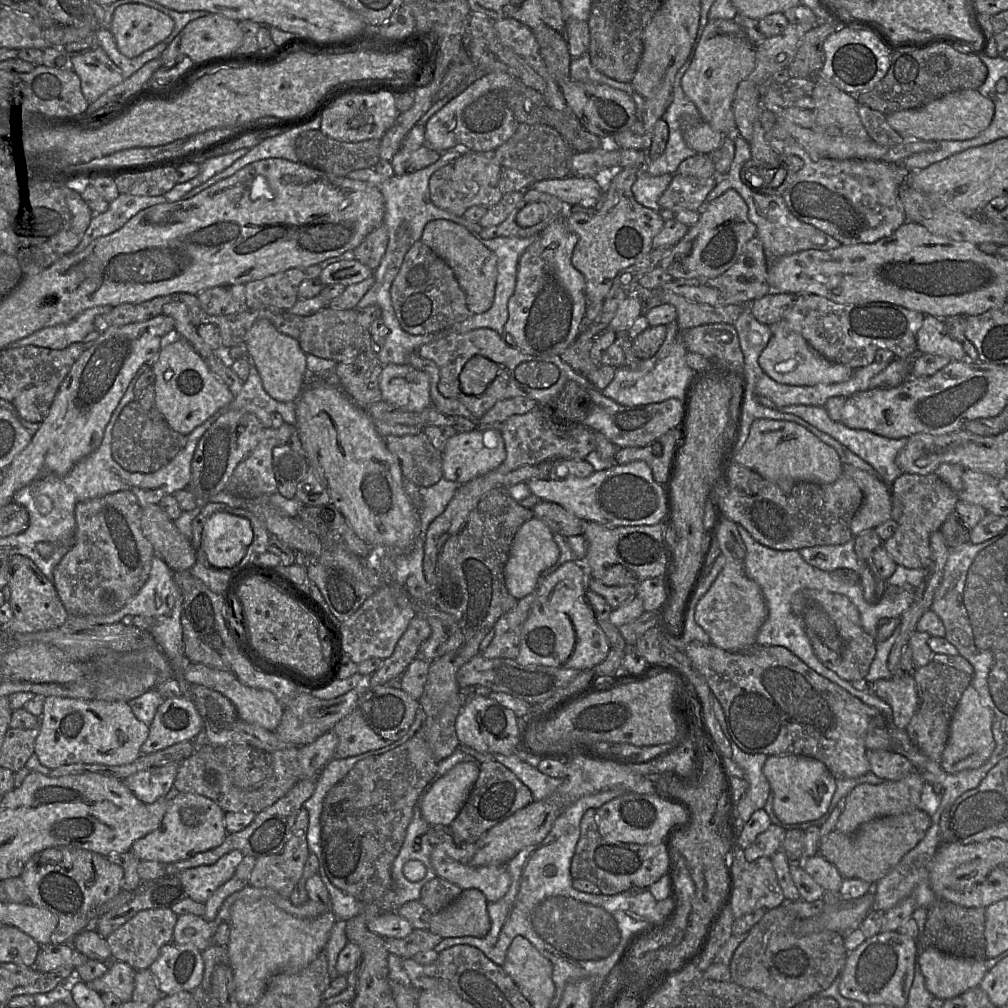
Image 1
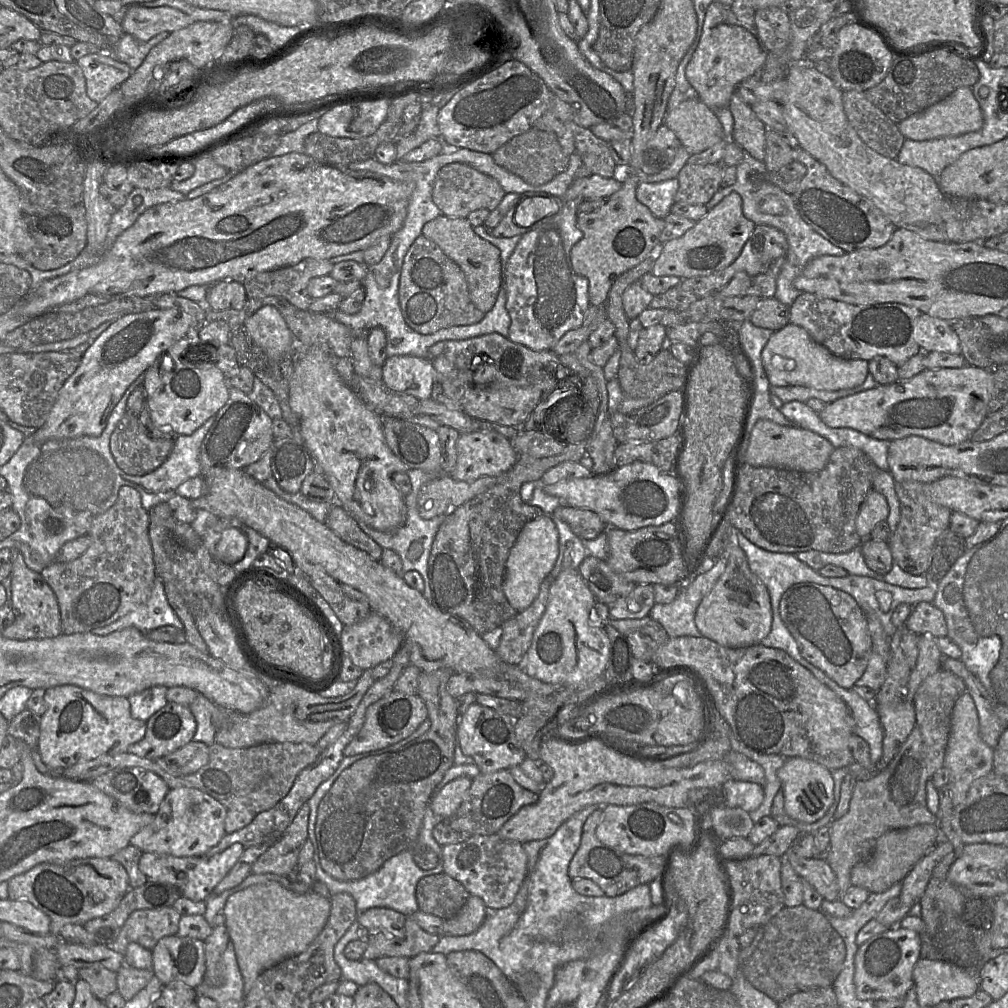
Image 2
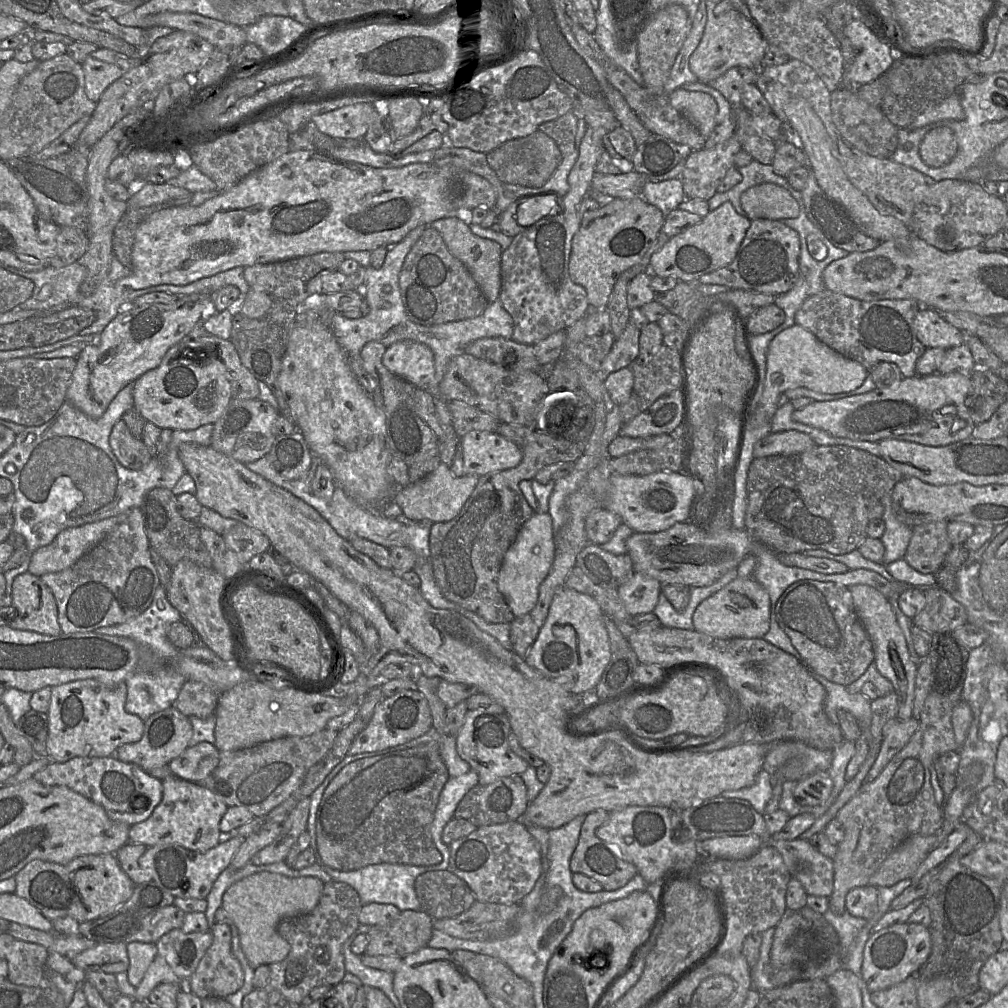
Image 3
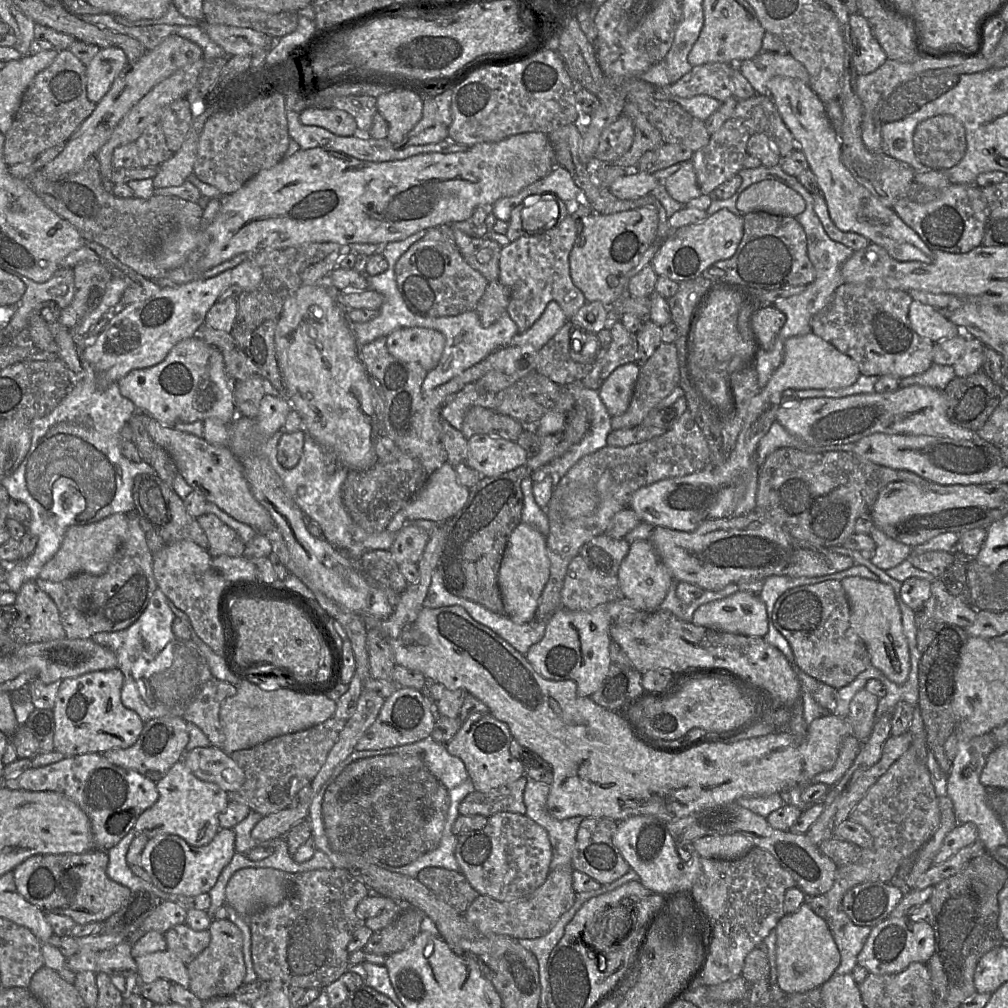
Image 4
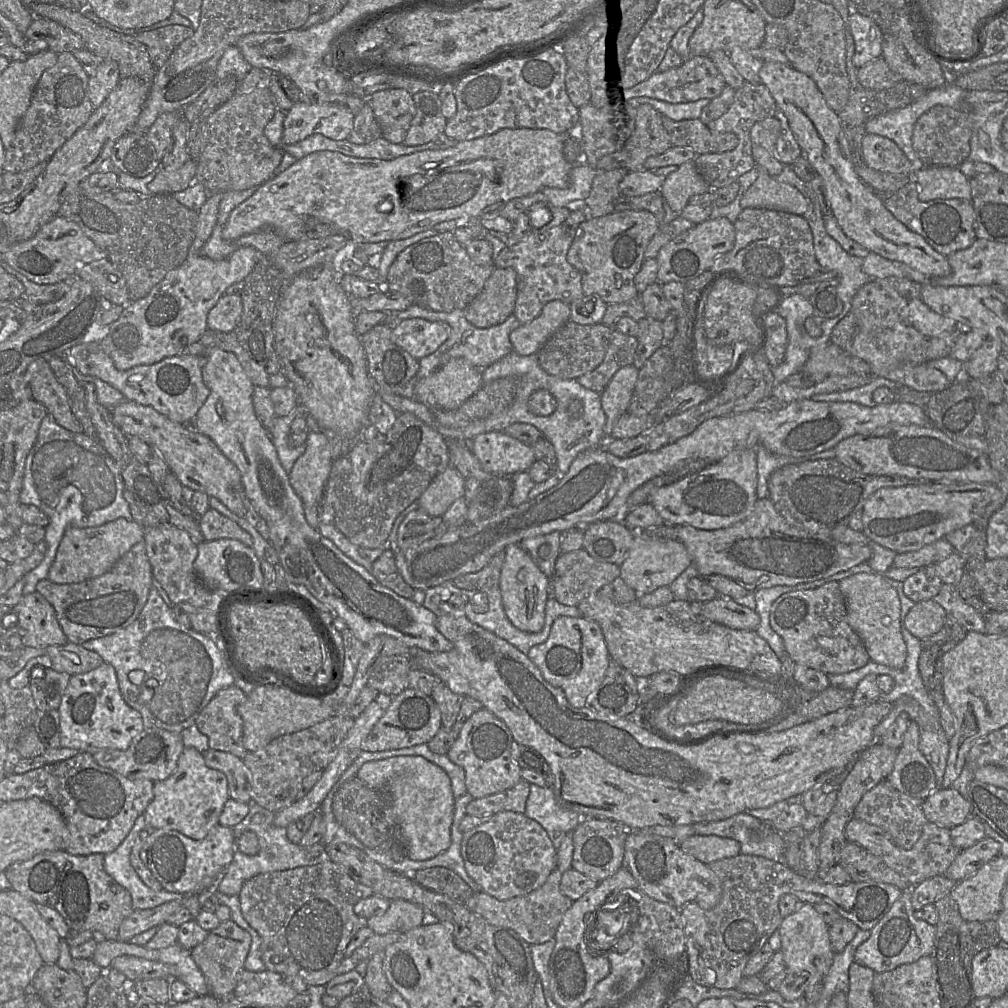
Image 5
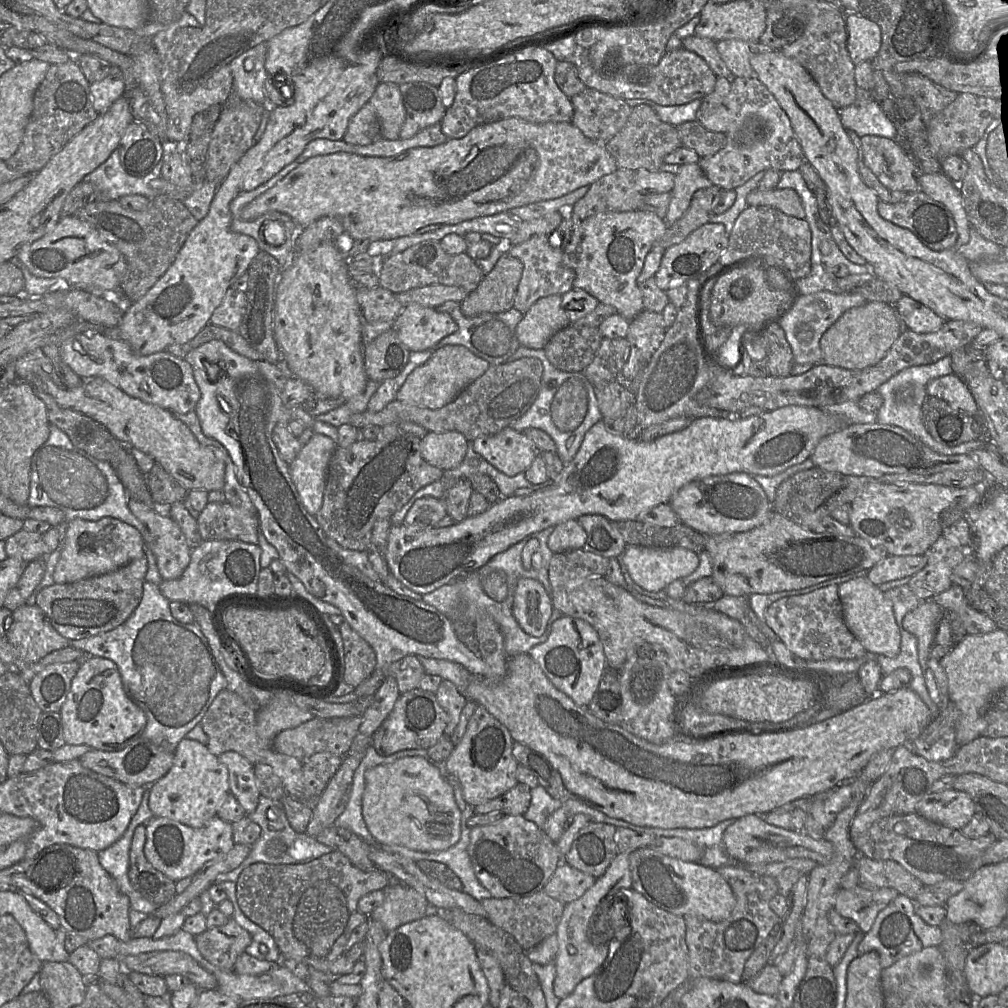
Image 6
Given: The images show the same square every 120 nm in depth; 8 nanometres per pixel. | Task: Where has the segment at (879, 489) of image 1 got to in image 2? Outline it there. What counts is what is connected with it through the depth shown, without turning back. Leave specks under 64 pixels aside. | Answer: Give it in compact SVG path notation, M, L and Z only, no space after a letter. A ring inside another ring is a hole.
M872 489L863 502L856 518L856 531L862 539L869 535L877 524L886 521L889 505L884 495Z

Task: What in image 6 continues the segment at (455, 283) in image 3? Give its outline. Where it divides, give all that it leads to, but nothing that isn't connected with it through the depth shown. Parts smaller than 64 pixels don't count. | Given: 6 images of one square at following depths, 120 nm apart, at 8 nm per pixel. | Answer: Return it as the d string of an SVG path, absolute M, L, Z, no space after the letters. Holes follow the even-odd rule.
M423 241L378 261L379 285L394 294L429 285L457 286L473 292L484 277L476 261L466 252L448 254L440 241Z

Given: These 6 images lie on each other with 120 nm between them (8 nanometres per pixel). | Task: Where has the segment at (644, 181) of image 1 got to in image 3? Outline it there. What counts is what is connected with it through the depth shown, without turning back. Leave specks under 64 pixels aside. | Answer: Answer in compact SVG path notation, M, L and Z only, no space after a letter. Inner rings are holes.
M679 177L661 182L646 181L640 196L649 204L659 208L665 217L686 199Z

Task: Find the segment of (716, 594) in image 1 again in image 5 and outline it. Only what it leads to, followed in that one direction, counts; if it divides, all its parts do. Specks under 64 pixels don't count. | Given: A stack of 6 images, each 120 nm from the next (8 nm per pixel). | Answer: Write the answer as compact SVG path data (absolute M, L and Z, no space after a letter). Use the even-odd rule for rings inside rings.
M717 597L703 603L701 614L712 622L737 630L756 631L760 623L755 610L739 605L731 598Z

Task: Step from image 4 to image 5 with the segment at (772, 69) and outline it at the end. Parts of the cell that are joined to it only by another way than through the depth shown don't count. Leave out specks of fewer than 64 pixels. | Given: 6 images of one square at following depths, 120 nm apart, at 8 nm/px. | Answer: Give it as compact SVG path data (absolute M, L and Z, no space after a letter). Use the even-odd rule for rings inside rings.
M733 48L728 52L731 62L745 81L759 84L762 83L759 77L759 70L768 62L779 62L790 64L787 56L781 49L764 48L756 49Z

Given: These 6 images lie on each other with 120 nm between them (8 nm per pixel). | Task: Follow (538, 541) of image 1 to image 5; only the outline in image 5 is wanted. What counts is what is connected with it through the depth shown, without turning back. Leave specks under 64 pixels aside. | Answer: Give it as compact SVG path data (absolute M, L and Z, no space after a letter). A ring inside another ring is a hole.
M510 544L505 549L499 587L504 612L509 621L521 631L539 632L545 623L545 608L550 597L550 579L519 544Z

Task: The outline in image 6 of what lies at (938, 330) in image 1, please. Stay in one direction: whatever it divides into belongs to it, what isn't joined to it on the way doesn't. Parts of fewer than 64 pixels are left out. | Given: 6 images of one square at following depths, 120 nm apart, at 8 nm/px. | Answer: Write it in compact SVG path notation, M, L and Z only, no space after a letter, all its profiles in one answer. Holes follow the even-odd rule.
M903 295L894 305L903 330L908 328L916 333L931 333L941 328L946 321L931 308Z

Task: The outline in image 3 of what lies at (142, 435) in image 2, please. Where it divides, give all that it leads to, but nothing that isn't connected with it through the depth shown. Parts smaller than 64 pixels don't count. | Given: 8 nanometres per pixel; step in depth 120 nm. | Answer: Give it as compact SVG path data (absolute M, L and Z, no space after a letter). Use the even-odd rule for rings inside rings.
M120 419L109 436L111 449L118 461L131 470L139 470L153 458L141 438L134 437Z

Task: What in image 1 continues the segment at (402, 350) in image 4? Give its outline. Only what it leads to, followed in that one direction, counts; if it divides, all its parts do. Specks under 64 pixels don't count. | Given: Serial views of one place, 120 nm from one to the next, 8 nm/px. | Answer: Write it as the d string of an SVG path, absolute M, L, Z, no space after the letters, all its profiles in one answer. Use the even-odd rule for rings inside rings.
M409 364L383 366L379 387L382 401L410 412L420 412L431 405L427 373Z

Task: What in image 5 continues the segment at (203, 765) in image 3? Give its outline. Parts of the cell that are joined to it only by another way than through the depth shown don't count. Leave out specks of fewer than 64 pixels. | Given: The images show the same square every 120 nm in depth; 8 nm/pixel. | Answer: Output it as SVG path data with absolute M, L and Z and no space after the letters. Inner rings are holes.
M212 749L202 755L209 768L225 774L230 798L247 804L252 802L252 773L242 759L231 753Z

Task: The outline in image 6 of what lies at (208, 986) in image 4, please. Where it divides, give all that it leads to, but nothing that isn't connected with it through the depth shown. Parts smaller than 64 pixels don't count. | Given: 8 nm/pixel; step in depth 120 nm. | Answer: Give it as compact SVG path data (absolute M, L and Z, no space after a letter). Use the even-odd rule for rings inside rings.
M233 918L218 927L209 928L195 936L201 955L224 971L233 971L234 964L251 944L250 933Z

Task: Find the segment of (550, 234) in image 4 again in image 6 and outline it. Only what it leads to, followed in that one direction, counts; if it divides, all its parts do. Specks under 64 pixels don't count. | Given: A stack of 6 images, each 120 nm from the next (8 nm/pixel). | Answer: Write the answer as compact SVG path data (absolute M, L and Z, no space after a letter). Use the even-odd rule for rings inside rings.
M548 235L534 236L518 245L508 243L507 252L523 264L513 306L523 314L539 299L550 295L563 295L573 288L575 272L563 264L563 250L553 248L548 242Z

